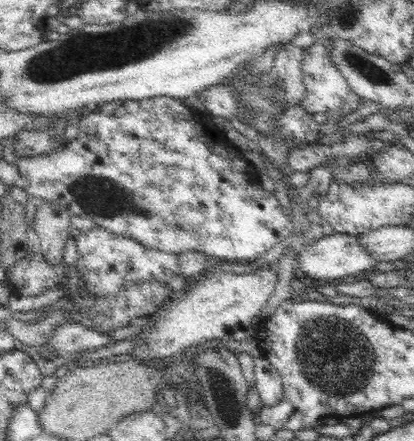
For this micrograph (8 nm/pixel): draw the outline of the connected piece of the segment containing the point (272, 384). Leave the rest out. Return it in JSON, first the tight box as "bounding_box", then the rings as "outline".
{"bounding_box":[254,356,283,407],"outline":[[[263,356],[254,358],[255,385],[264,407],[275,406],[282,401],[283,383],[279,372]]]}

